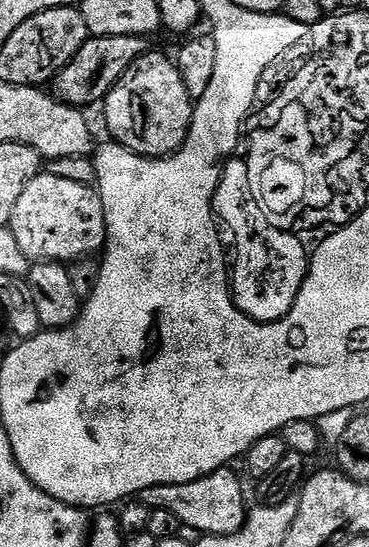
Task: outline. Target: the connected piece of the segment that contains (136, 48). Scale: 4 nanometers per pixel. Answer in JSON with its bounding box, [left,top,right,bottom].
[52,35,148,109]

